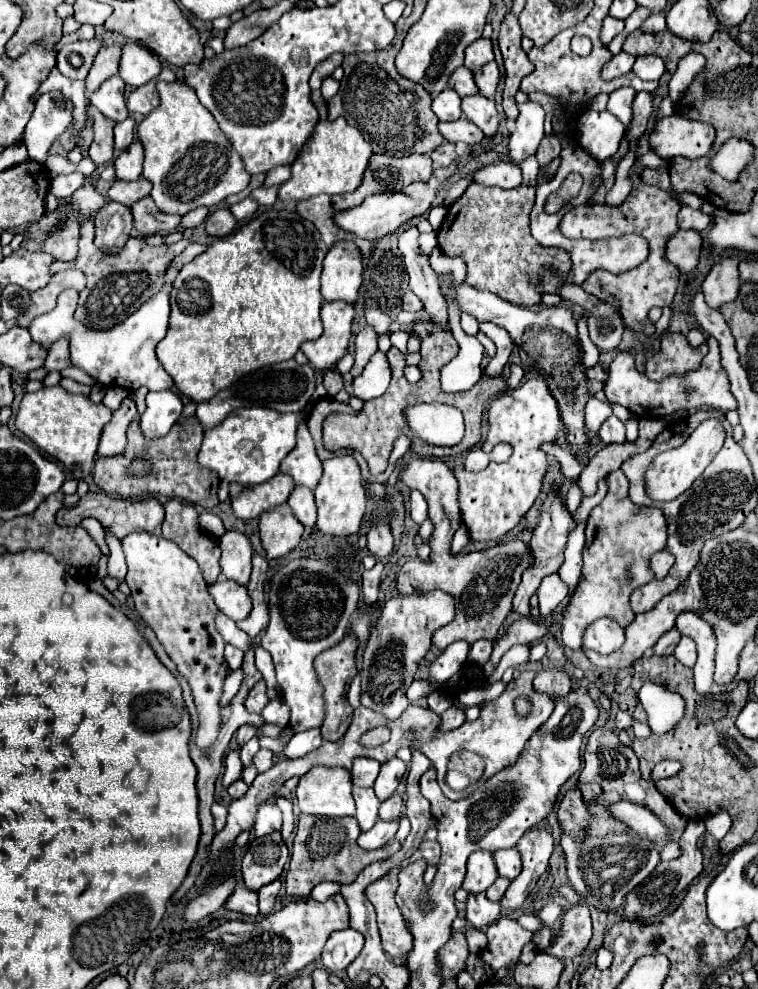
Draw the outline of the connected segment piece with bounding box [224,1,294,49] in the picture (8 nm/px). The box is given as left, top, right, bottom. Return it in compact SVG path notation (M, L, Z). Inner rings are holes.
M282 1L270 9L260 9L252 13L250 17L242 17L240 21L232 23L226 31L224 49L236 49L242 45L248 45L256 37L260 37L278 17L282 17L286 11L290 11L294 5L290 1Z

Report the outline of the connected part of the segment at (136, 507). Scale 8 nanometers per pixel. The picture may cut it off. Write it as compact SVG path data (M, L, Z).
M86 493L78 501L76 507L72 507L72 509L62 507L56 513L56 523L58 525L80 525L80 521L86 517L98 519L108 533L112 533L116 539L122 541L128 533L136 533L136 531L154 533L154 531L158 531L162 521L164 521L164 507L154 497L142 499L142 501L122 501L122 499L114 499L106 493Z

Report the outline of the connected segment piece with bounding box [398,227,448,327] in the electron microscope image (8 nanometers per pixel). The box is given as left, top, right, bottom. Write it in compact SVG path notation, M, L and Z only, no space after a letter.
M410 227L398 237L400 253L404 257L406 271L410 275L410 289L422 299L432 323L440 327L448 327L448 311L446 311L446 301L440 293L438 277L432 273L426 255L420 251L418 245L418 229Z

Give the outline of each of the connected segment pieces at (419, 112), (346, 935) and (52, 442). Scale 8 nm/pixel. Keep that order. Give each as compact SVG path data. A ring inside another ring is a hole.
M399 29L398 37L403 39L396 39L395 36L388 49L346 55L342 63L344 79L340 81L340 91L328 101L330 121L344 117L362 133L374 153L388 153L394 157L430 153L444 143L444 137L438 131L438 117L430 109L430 93L422 85L404 79L394 67L394 59L405 36L406 31Z
M356 929L334 931L322 949L322 965L330 973L340 973L358 957L364 947L364 937Z
M42 387L36 393L26 393L16 413L16 429L24 433L40 451L64 465L76 479L86 479L96 461L96 449L104 425L110 421L112 411L102 403L92 403L86 395L66 393L62 387Z

